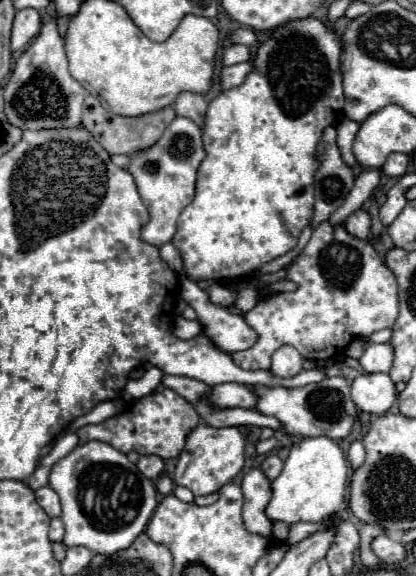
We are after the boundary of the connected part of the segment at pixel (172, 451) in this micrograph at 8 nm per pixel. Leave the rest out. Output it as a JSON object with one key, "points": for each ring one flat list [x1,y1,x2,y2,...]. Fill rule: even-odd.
{"points":[[165,388,163,392,153,392,137,402,133,402,133,410,121,412,101,424,89,424,77,430,79,444,85,444,87,440,101,440,117,448,119,452,127,454,131,450,139,454,157,454,163,460,177,458,185,446,185,438,189,432,199,424,197,410,179,394]]}

